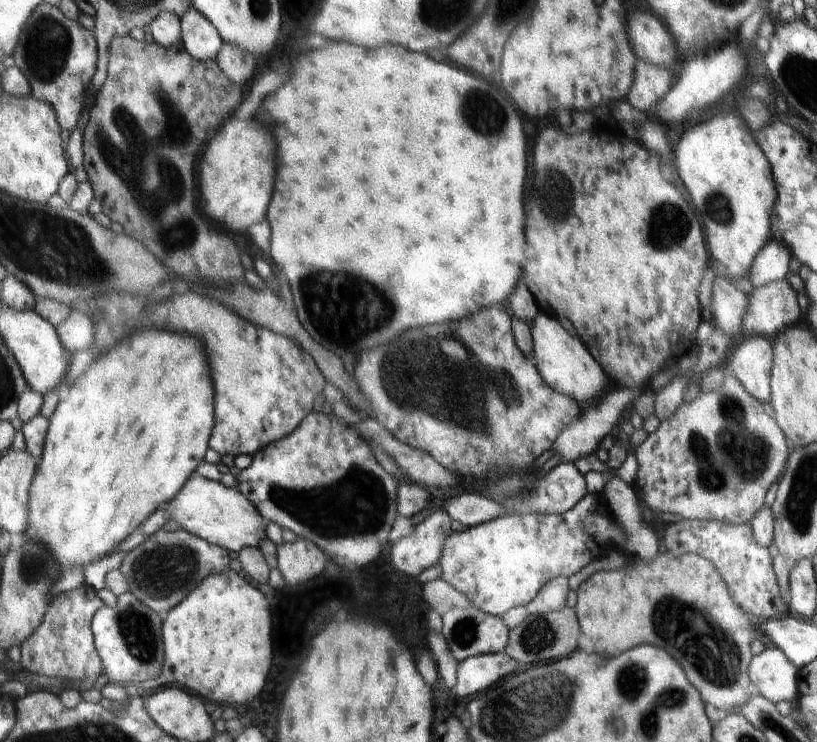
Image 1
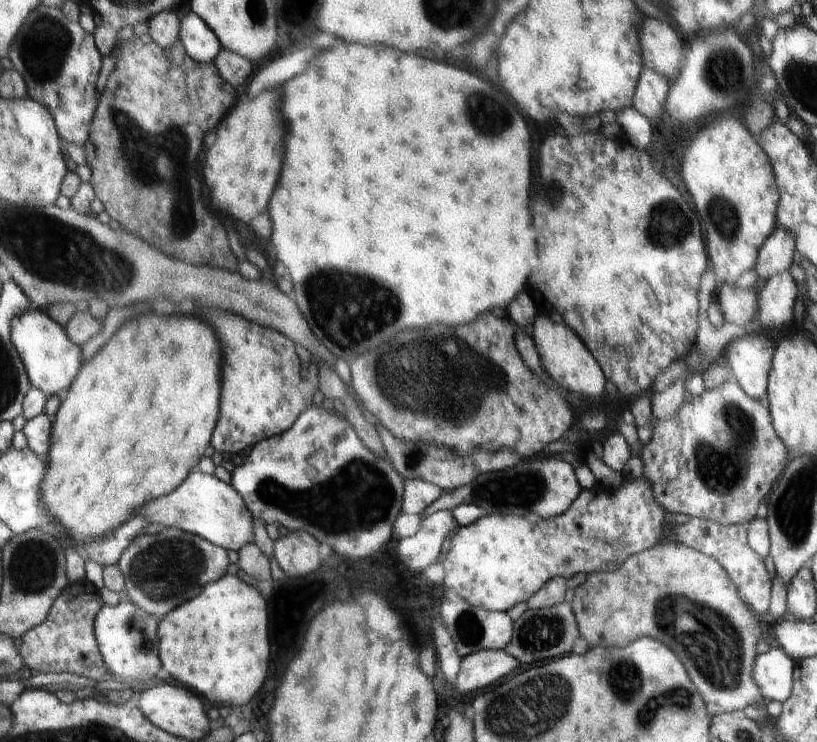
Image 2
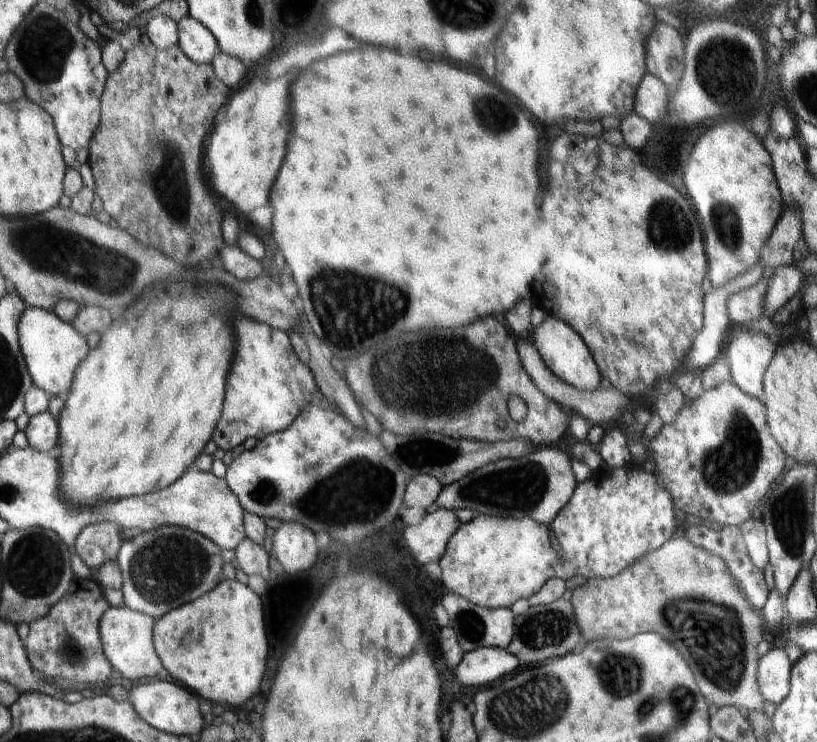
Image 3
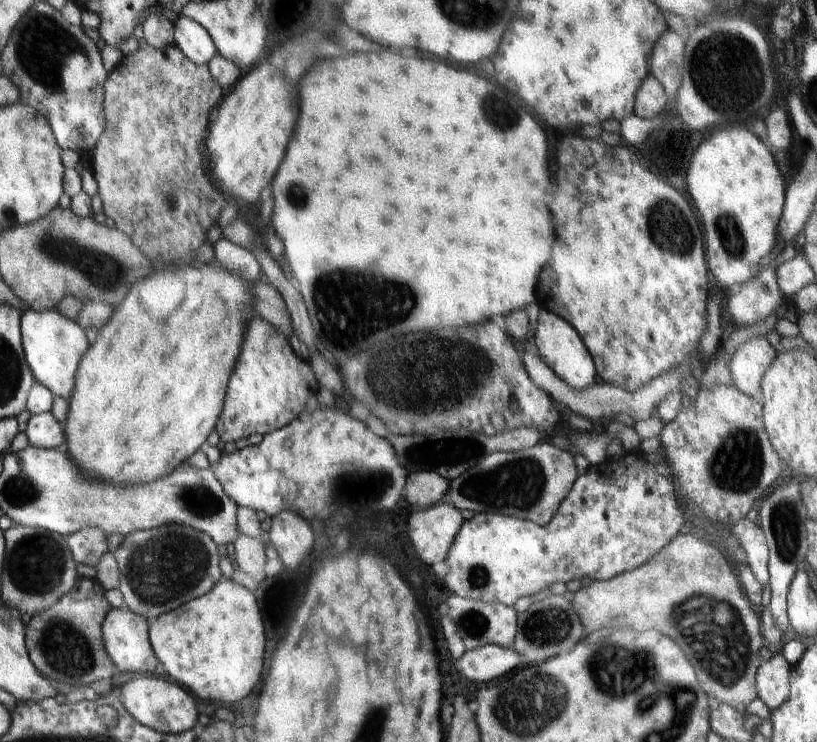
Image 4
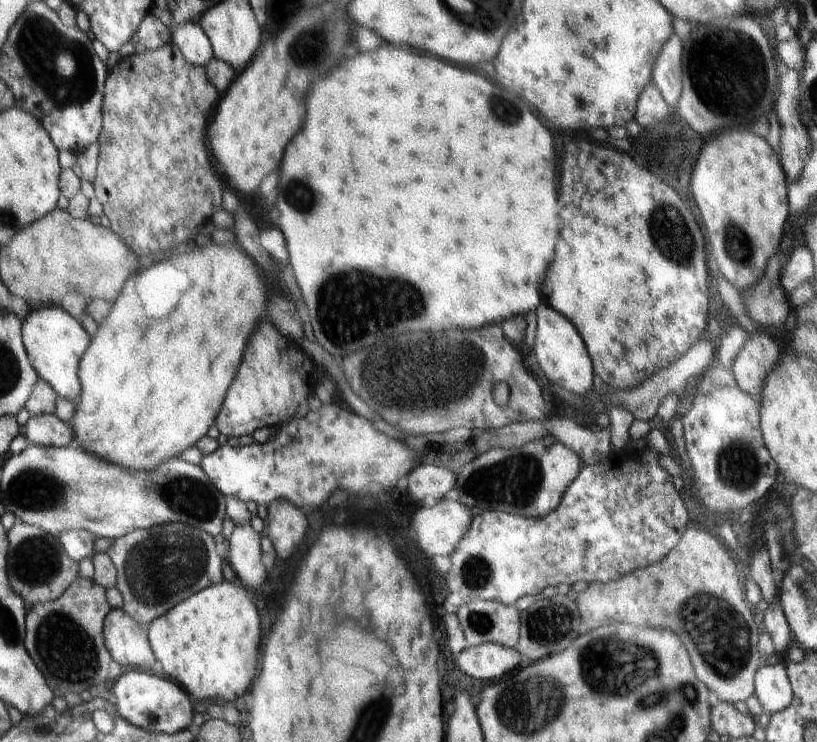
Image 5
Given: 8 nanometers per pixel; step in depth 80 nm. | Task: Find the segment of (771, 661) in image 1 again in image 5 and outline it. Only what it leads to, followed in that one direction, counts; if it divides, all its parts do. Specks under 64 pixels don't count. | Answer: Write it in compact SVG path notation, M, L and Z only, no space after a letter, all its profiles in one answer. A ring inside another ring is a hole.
M784 662L762 665L754 676L753 684L754 694L768 715L782 712L792 701L792 688Z

